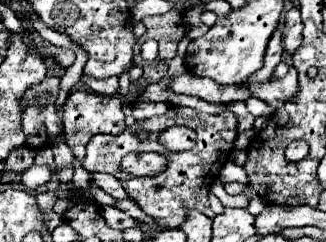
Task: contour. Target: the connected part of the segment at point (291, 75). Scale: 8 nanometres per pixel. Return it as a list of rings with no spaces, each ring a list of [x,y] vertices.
[[[295,66],[289,68],[287,76],[281,80],[269,80],[269,82],[247,82],[249,92],[253,98],[259,98],[267,102],[273,110],[281,108],[293,94],[297,94],[297,70]]]

